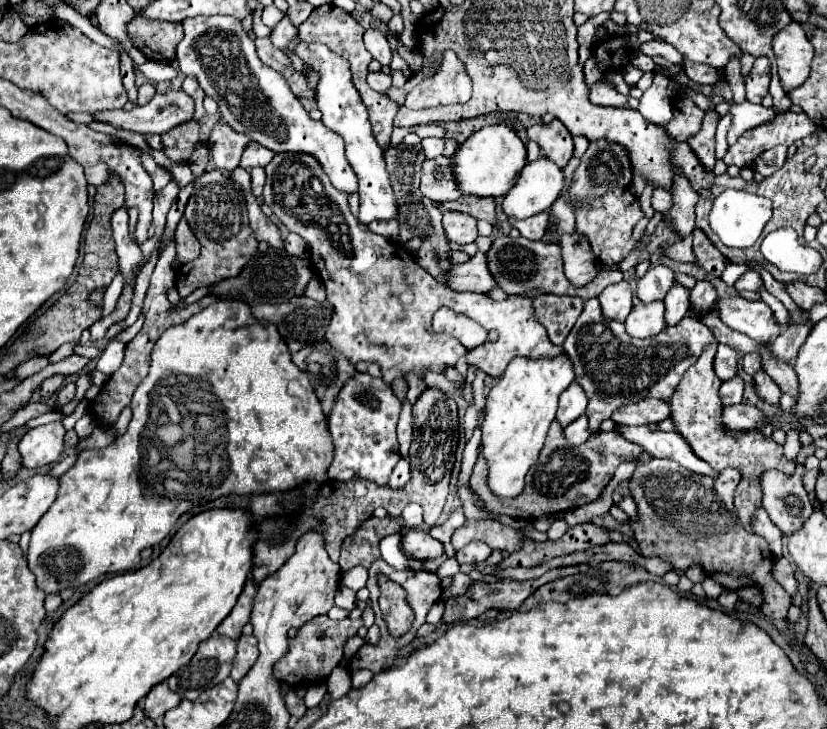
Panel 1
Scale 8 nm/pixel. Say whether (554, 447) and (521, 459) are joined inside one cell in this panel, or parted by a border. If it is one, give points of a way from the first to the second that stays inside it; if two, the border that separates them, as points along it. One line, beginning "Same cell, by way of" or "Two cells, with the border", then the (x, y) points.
Two cells, with the border (525, 479), (532, 465), (535, 465), (539, 459), (539, 454), (544, 446), (549, 429)

